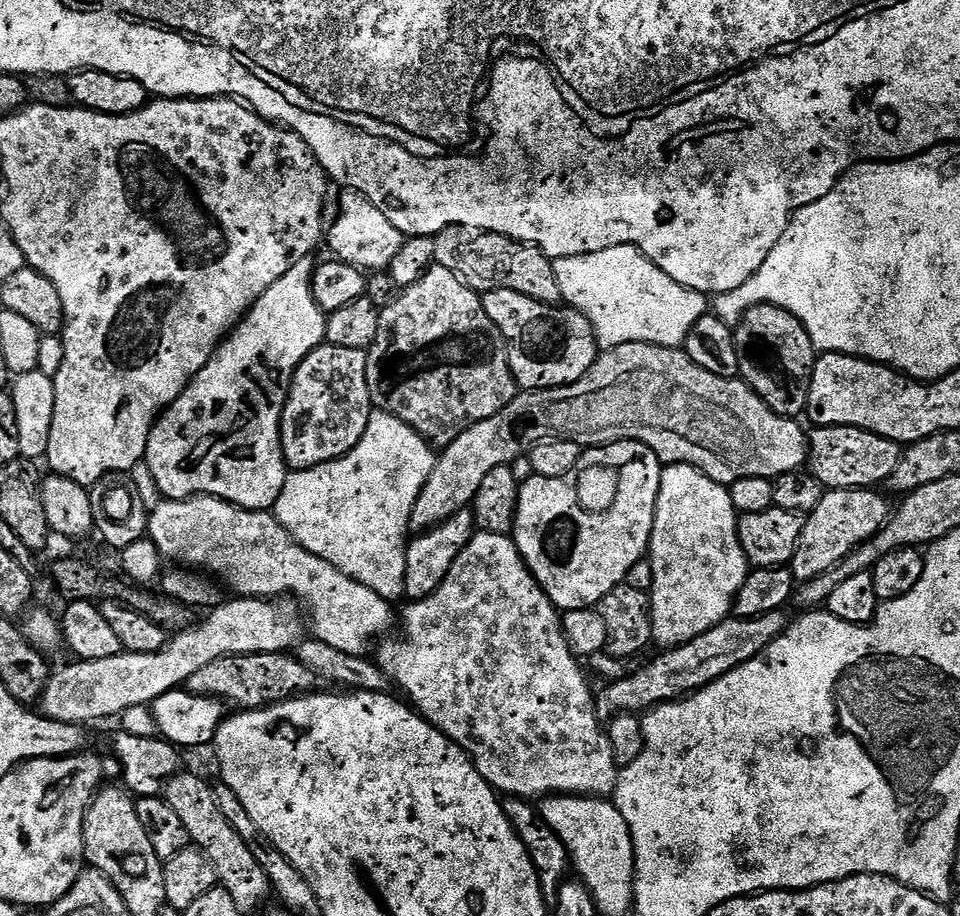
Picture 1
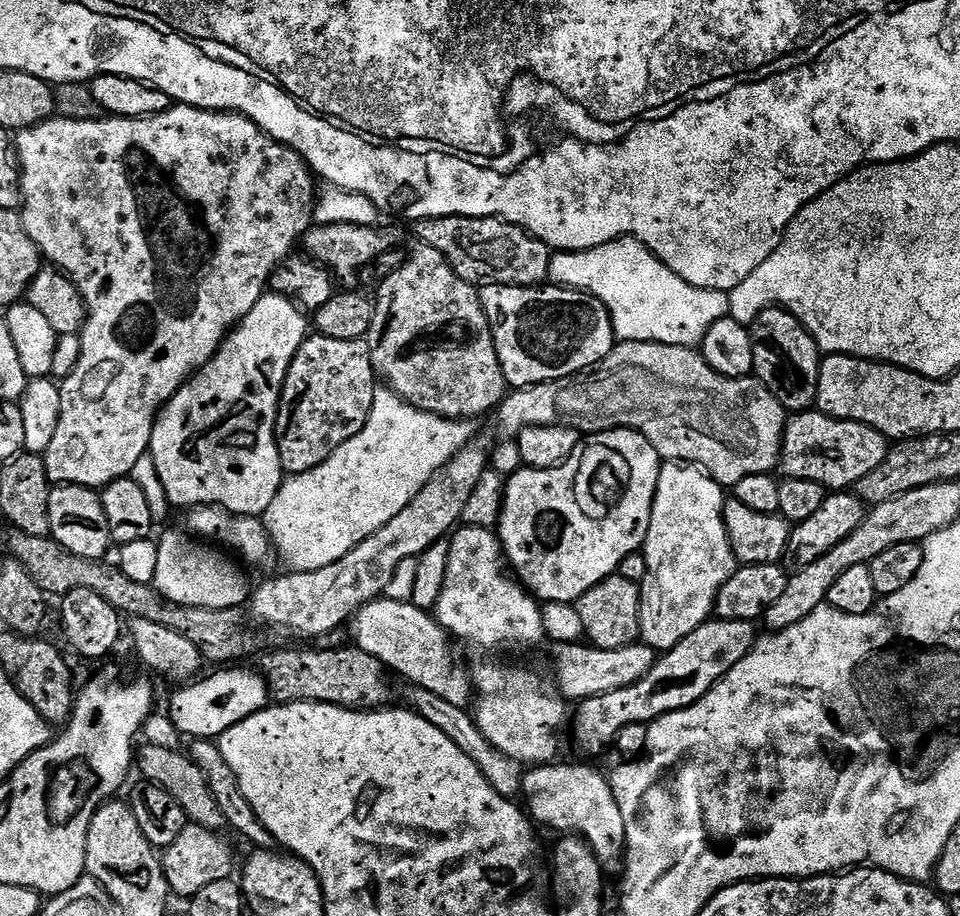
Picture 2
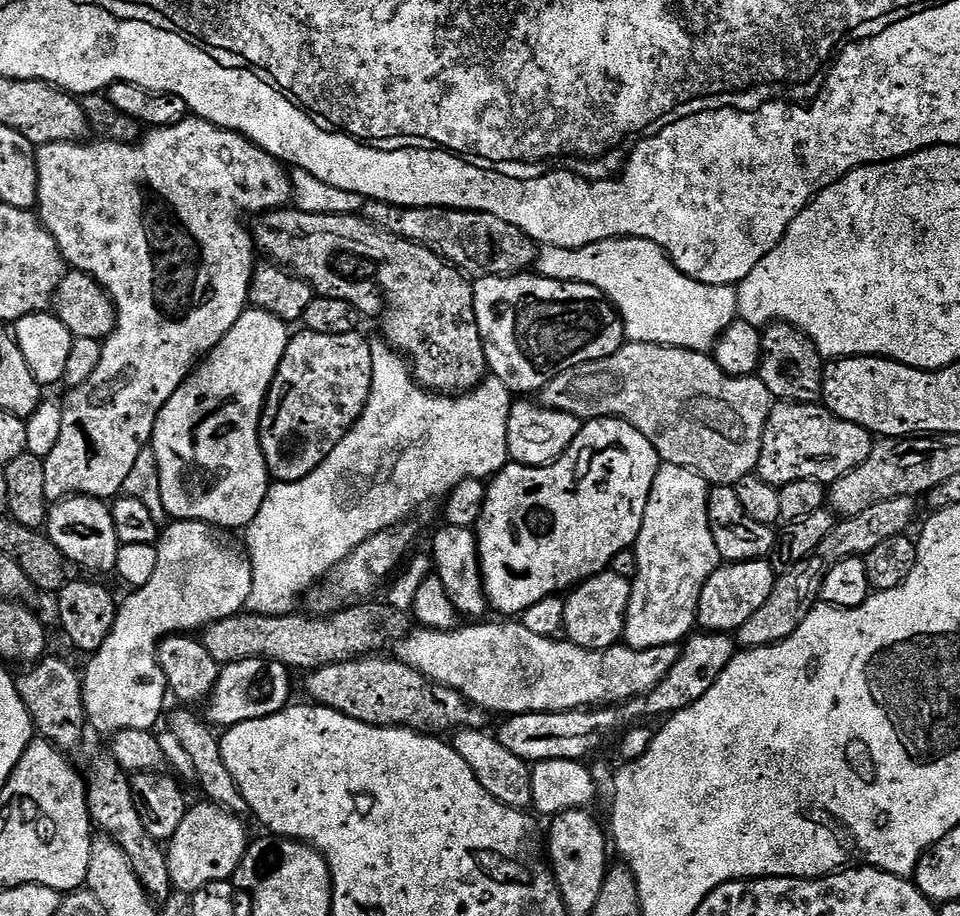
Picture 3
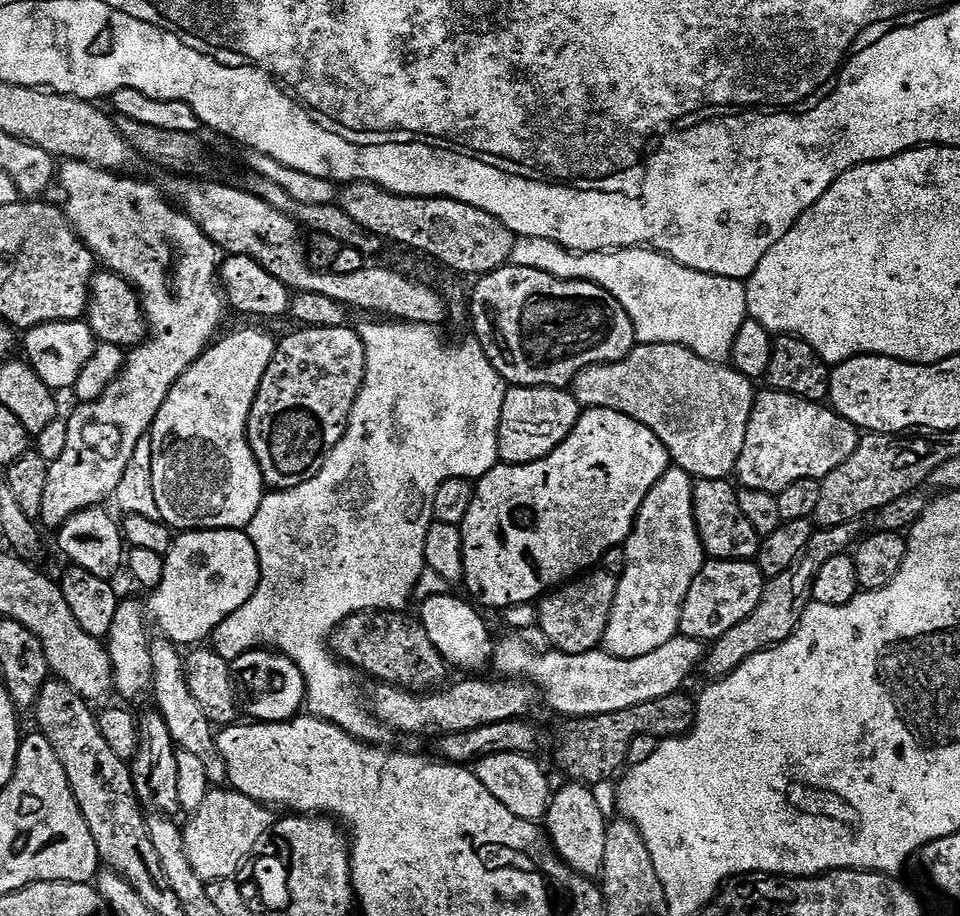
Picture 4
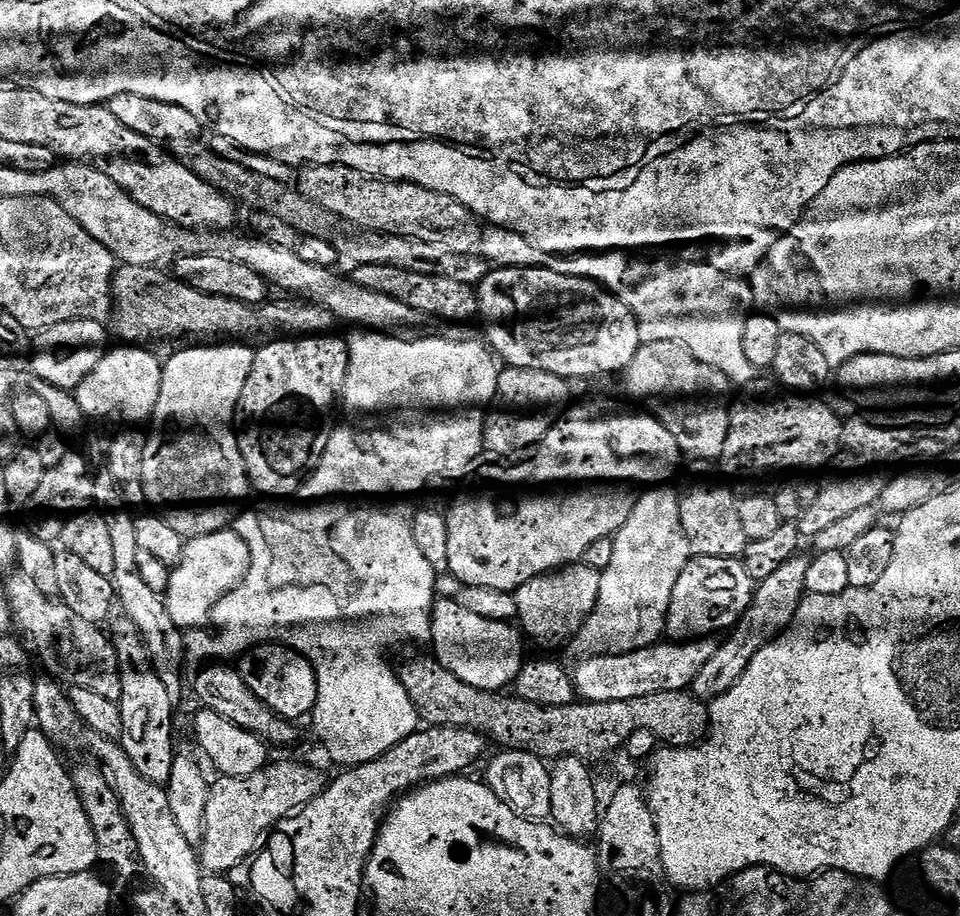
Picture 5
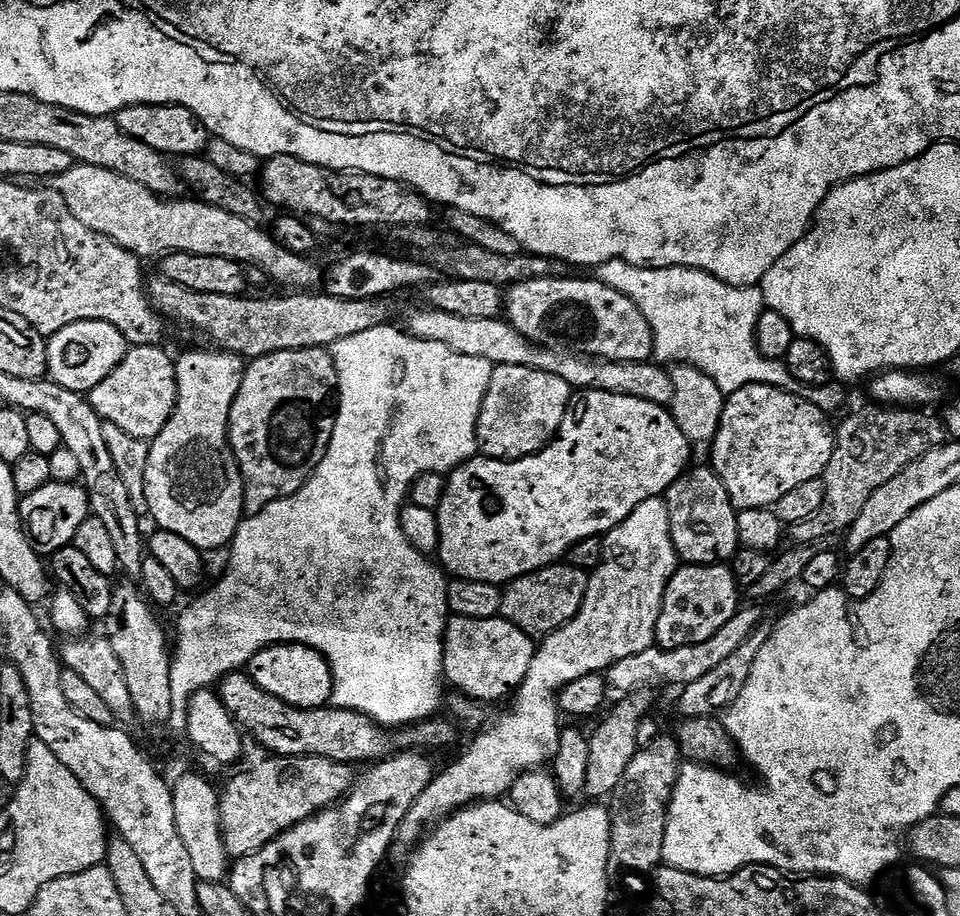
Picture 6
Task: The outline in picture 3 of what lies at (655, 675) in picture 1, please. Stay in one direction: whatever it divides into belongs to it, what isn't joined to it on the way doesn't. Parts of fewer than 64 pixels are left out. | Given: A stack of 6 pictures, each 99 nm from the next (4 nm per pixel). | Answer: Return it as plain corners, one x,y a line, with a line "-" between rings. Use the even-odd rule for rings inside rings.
697,631
683,641
680,656
674,666
670,666
666,678
644,696
635,696
623,704
578,708
575,712
523,712
520,716
509,716
503,721
505,724
498,731
498,738
510,754
532,764
541,764
544,760
587,761
587,756
598,751
611,736
619,737
637,722
647,721
644,720
647,716
667,718
698,702
698,698
718,682
722,670
726,670
737,651
738,645
731,635

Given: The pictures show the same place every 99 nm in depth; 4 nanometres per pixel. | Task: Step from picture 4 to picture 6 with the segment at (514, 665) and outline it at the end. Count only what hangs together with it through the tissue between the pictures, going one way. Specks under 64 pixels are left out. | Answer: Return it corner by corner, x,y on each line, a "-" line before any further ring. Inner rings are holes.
748,606
741,607
739,612
714,634
714,638
706,638
706,642
686,646
678,650
664,651
655,646
642,650
642,654
622,658
614,667
609,668
606,679
613,689
616,688
620,694
638,691
640,688
652,688
656,684
697,684
703,681
706,674
723,669
727,665
730,657
737,655
743,649
753,632
761,623
760,616
754,609

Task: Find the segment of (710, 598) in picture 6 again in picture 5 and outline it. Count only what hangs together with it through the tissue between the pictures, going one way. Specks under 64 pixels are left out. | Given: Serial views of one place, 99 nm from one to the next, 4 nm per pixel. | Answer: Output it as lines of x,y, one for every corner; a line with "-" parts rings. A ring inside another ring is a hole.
698,556
689,560
670,598
670,610
664,623
667,639
672,642
700,642
703,636
735,629
747,614
753,595
754,582
739,559

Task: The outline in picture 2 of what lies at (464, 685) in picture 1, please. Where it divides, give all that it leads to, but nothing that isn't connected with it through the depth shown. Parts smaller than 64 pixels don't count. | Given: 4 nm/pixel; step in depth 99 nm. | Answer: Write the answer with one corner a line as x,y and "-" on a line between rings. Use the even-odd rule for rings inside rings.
460,526
451,533
450,539
447,541
447,546
448,561
446,562
446,572
439,581
440,593
436,599
434,615
436,617
436,622
443,626
449,636
455,638
459,643
461,640
464,644
473,644
474,647
481,648
484,652
496,652
499,648
512,648
515,644
520,648
532,648
535,644
545,643
546,637
544,634
544,623
542,622
542,608
536,597
519,583
511,582
512,584
507,584
507,582
504,581
503,574
500,573
500,564
502,565
502,549
495,531
487,528
469,528
467,526
-
488,664
485,666
485,668
475,669
473,667
470,672
470,680
475,688
474,708
476,704
476,712
474,711
474,719
476,725
478,726
478,730
486,738
486,742
490,742
490,746
494,746
496,749
498,749
498,751
500,751
500,753
502,753
507,760
514,760
521,766
539,766
542,764
551,764
557,759
557,757
559,757
556,755
558,755
560,752
560,731
562,731
563,728
565,731
566,725
569,723
570,708
559,695
553,694
553,696
551,696
551,694
544,689
544,684
542,681
540,681
540,678
536,673
530,672
524,668
511,668
511,666
508,664

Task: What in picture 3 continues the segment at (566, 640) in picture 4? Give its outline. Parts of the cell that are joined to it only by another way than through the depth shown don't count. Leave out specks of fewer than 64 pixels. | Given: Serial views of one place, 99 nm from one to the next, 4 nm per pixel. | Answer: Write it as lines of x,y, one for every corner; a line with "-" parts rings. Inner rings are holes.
610,570
599,572
584,580
567,593
564,600
563,635
569,644
577,644
588,652
603,652
619,645
624,634
624,622
632,585
626,577
619,577

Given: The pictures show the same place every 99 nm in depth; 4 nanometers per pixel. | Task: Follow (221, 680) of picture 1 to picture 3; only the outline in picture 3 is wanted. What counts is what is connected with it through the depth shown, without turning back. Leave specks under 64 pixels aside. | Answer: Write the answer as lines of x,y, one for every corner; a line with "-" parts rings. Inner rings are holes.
380,658
347,660
311,669
304,680
307,699
363,724
373,724
375,728
411,728
413,732
444,734
440,732
489,727
489,713
469,704
466,697
453,688
435,684
398,658
376,659

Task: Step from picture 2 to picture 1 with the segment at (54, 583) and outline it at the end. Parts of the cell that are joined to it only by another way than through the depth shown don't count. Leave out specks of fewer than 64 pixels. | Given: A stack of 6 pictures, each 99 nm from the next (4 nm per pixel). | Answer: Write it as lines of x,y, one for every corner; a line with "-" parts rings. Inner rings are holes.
60,560
52,568
52,580
56,583
56,588
62,595
68,596
72,600
91,600
93,602
103,602
106,600
118,600
121,604
138,610
138,614
146,614
158,626
162,626
165,632
175,634
184,632
197,623
198,616
195,616
193,609
187,603
177,602
164,594
155,596
152,590
145,590
140,586
133,586
123,579
115,580
112,576
107,576
100,568
95,568
92,564
87,564
84,560

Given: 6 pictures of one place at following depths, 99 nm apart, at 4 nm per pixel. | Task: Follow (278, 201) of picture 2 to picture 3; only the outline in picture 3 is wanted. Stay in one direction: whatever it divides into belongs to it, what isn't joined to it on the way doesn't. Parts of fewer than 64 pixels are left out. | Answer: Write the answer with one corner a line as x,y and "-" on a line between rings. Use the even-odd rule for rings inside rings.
186,118
186,119
185,119
185,120
183,120
183,121
182,121
182,122
178,122
178,123
177,123
177,124
171,124
171,125
170,125
170,126
166,126
166,127
165,127
165,128
154,128
154,129
151,129
151,130
148,130
148,131
145,131
145,132
144,132
144,133
143,133
143,135
141,135
141,137
140,137
140,139
139,139
139,140
137,140
137,141
136,141
136,143
135,143
135,144
119,144
119,143
118,143
118,142
110,142
110,141
109,141
109,140
102,140
102,139
99,139
99,138
96,138
96,139
93,139
93,141
94,141
94,142
93,142
93,144
88,144
88,143
89,143
89,142
77,142
77,143
75,143
75,144
42,144
42,145
39,145
39,147
37,147
37,148
36,148
36,169
37,169
37,170
38,170
38,194
37,194
37,195
36,195
36,202
37,202
37,205
38,205
38,219
39,219
39,221
40,221
40,223
41,223
41,224
43,224
43,226
44,226
44,228
45,228
45,230
46,230
46,231
48,231
48,232
49,232
49,234
50,234
50,235
51,235
51,236
52,236
52,237
53,237
53,238
54,238
54,242
55,242
55,243
56,243
56,245
57,245
57,246
58,246
58,250
59,250
59,251
60,251
60,254
61,254
61,256
63,256
63,257
64,257
64,259
65,259
65,261
66,261
66,264
67,264
67,267
68,267
68,268
69,268
69,269
72,269
72,270
75,270
75,271
78,271
78,272
84,272
84,273
85,273
85,275
87,275
87,276
90,276
90,277
92,277
92,279
93,279
93,280
95,280
95,281
96,281
96,283
97,283
97,284
99,284
99,285
100,285
100,287
101,287
101,288
103,288
103,289
104,289
104,291
105,291
105,292
107,292
107,294
108,294
108,297
109,297
109,298
111,298
111,300
112,300
112,302
113,302
113,304
115,304
115,306
116,306
116,328
115,328
115,330
114,330
114,331
113,331
113,332
111,332
111,333
110,333
110,334
109,334
109,336
108,336
108,338
107,338
107,340
105,340
105,341
103,341
103,344
102,344
102,347
101,347
101,349
100,349
100,360
99,360
99,362
98,362
98,363
97,363
97,364
96,364
96,369
95,369
95,370
94,370
94,374
90,374
90,378
89,378
89,379
88,379
88,380
87,380
87,381
86,381
86,382
82,382
82,386
78,386
78,387
77,387
77,388
74,388
74,389
71,389
71,391
69,391
69,392
68,392
68,393
67,393
67,394
68,394
68,395
69,395
69,396
68,396
68,404
67,404
67,403
66,403
66,407
65,407
65,408
64,408
64,417
63,417
63,418
62,418
62,434
58,434
58,446
54,446
54,450
50,450
50,454
49,454
49,455
48,455
48,456
46,456
46,457
43,457
43,462
44,462
44,469
45,469
45,470
46,470
46,498
47,498
47,499
48,499
48,500
49,500
49,501
50,501
50,502
55,502
55,501
58,501
58,500
62,500
62,499
64,499
64,497
65,497
65,496
95,496
95,497
96,497
96,499
98,499
98,500
102,500
102,501
107,501
107,500
108,500
108,499
109,499
109,498
116,498
116,497
119,497
119,496
120,496
120,495
121,495
121,492
122,492
122,489
123,489
123,486
124,486
124,483
125,483
125,482
126,482
126,478
127,478
127,477
128,477
128,475
129,475
129,474
130,474
130,470
134,470
134,462
138,462
138,454
142,454
142,450
143,450
143,449
144,449
144,448
146,448
146,447
149,447
149,444
150,444
150,441
151,441
151,439
152,439
152,431
153,431
153,430
154,430
154,426
155,426
155,425
156,425
156,419
157,419
157,418
158,418
158,414
159,414
159,413
160,413
160,411
161,411
161,410
162,410
162,406
166,406
166,402
167,402
167,401
168,401
168,399
170,399
170,397
171,397
171,396
172,396
172,395
173,395
173,394
174,394
174,390
178,390
178,386
182,386
182,382
183,382
183,381
184,381
184,380
185,380
185,379
186,379
186,377
187,377
187,376
188,376
188,375
190,375
190,373
191,373
191,372
192,372
192,370
193,370
193,368
195,368
195,367
196,367
196,365
197,365
197,363
198,363
198,361
199,361
199,360
200,360
200,359
201,359
201,358
203,358
203,357
205,357
205,356
207,356
207,355
208,355
208,353
209,353
209,352
211,352
211,351
212,351
212,348
213,348
213,347
214,347
214,346
218,346
218,342
222,342
222,338
223,338
223,337
224,337
224,335
226,335
226,333
227,333
227,332
228,332
228,331
229,331
229,330
230,330
230,326
234,326
234,322
238,322
238,318
239,318
239,317
240,317
240,316
241,316
241,315
242,315
242,313
243,313
243,312
245,312
245,310
246,310
246,305
247,305
247,304
248,304
248,303
249,303
249,300
250,300
250,289
251,289
251,287
252,287
252,278
253,278
253,275
254,275
254,263
253,263
253,264
252,264
252,256
253,256
253,257
254,257
254,245
253,245
253,243
252,243
252,234
251,234
251,231
249,231
249,229
248,229
248,228
247,228
247,227
246,227
246,220
245,220
245,224
244,224
244,220
243,220
243,216
244,216
244,212
252,212
252,213
251,213
251,214
263,214
263,213
265,213
265,212
271,212
271,211
273,211
273,210
275,210
275,209
277,209
277,208
283,208
283,207
285,207
285,205
287,205
287,204
288,204
288,203
289,203
289,201
291,201
291,200
292,200
292,180
291,180
291,177
290,177
290,176
289,176
289,173
288,173
288,172
287,172
287,171
286,171
286,168
285,168
285,165
284,165
284,164
283,164
283,163
281,163
281,161
278,161
278,160
276,160
276,159
274,159
274,158
273,158
273,156
271,156
271,154
269,154
269,152
263,152
263,151
262,151
262,149
261,149
261,148
260,148
260,147
258,147
258,145
256,145
256,144
255,144
255,142
253,142
253,140
248,140
248,139
246,139
246,138
245,138
245,136
242,136
242,135
240,135
240,133
238,133
238,132
230,132
230,131
228,131
228,129
226,129
226,128
219,128
219,126
218,126
218,125
217,125
217,124
211,124
211,123
210,123
210,122
209,122
209,120
202,120
202,119
199,119
199,118

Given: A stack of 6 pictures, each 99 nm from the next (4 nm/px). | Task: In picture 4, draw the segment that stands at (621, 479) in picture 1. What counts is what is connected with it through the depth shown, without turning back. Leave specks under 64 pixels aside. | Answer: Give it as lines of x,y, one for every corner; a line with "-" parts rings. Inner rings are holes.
605,408
583,409
577,424
570,430
569,436
552,453
541,458
541,460
518,465
497,462
484,476
475,481
470,508
466,510
464,521
458,526
462,538
462,554
464,555
464,579
462,584
463,587
468,587
469,594
467,593
467,595
477,605
485,604
488,608
503,610
510,606
539,601
541,596
559,588
560,585
567,584
573,578
595,569
601,563
603,555
611,547
618,547
627,541
628,535
632,533
632,525
636,523
636,515
646,498
646,494
650,494
652,487
660,481
662,474
668,471
669,467
670,461
666,446
662,446
658,434
654,434
654,430
642,426
642,422
638,422
626,414
618,414
618,410
606,410

